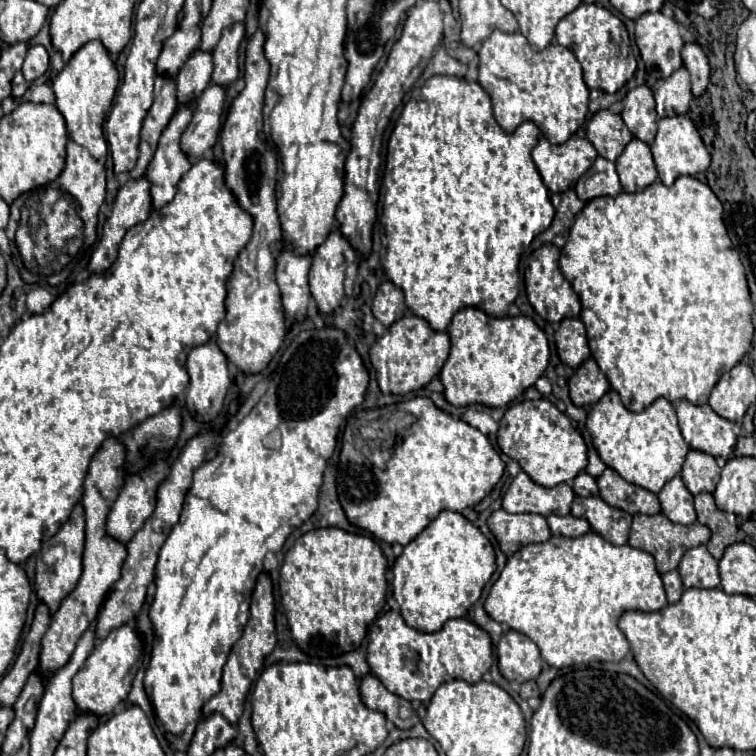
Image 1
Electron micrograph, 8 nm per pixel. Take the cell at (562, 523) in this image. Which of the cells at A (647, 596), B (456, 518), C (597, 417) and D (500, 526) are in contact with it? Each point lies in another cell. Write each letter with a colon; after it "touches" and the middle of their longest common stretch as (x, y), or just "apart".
A: touches (572, 537)
B: apart
C: apart
D: touches (548, 526)

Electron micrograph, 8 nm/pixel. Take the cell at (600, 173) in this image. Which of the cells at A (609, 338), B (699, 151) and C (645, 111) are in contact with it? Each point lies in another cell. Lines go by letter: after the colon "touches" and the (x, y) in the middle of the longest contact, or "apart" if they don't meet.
A: touches (604, 195)
B: apart
C: apart

